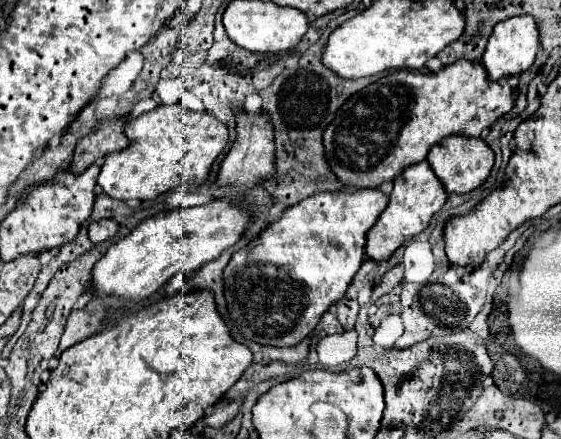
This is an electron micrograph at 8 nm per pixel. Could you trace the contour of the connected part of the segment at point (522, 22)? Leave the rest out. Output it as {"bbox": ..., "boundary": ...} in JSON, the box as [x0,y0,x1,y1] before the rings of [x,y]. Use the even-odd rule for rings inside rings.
{"bbox":[481,16,541,80],"boundary":[[[517,16],[517,18],[509,18],[509,20],[499,22],[489,36],[485,54],[481,56],[481,64],[487,70],[487,78],[489,80],[501,80],[501,78],[525,72],[527,68],[531,68],[531,64],[537,56],[539,44],[541,44],[541,40],[539,40],[537,24],[531,16]]]}

